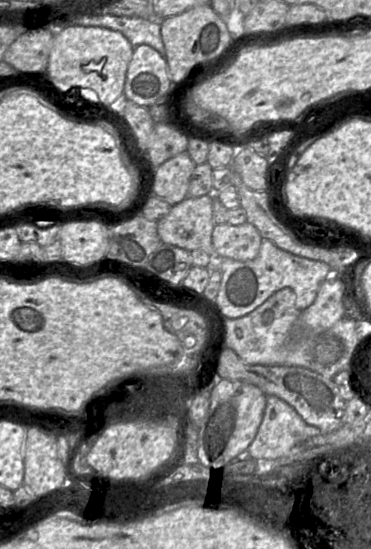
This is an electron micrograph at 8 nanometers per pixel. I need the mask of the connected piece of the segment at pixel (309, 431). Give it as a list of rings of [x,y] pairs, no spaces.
[[[267,396],[262,422],[246,452],[253,459],[276,459],[284,456],[297,444],[320,434],[322,432],[319,428],[305,422],[287,402],[277,396]]]

